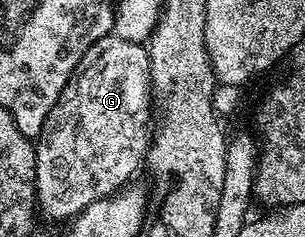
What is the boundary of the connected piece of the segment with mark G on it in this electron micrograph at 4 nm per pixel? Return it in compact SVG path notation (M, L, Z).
M110 34L99 38L99 42L95 42L89 47L87 54L83 54L79 66L71 74L67 86L63 86L63 94L59 94L59 102L55 102L55 106L51 106L51 114L47 114L47 122L43 122L43 130L39 137L39 143L36 145L37 177L33 184L37 187L35 204L39 209L40 215L42 212L49 220L72 221L73 217L80 216L82 210L87 206L91 206L91 202L99 202L105 196L111 196L113 193L120 191L132 181L129 179L131 179L137 171L142 171L145 155L149 152L151 125L155 120L152 91L151 74L149 73L149 50L145 44L132 44L123 38L119 38L116 34Z

